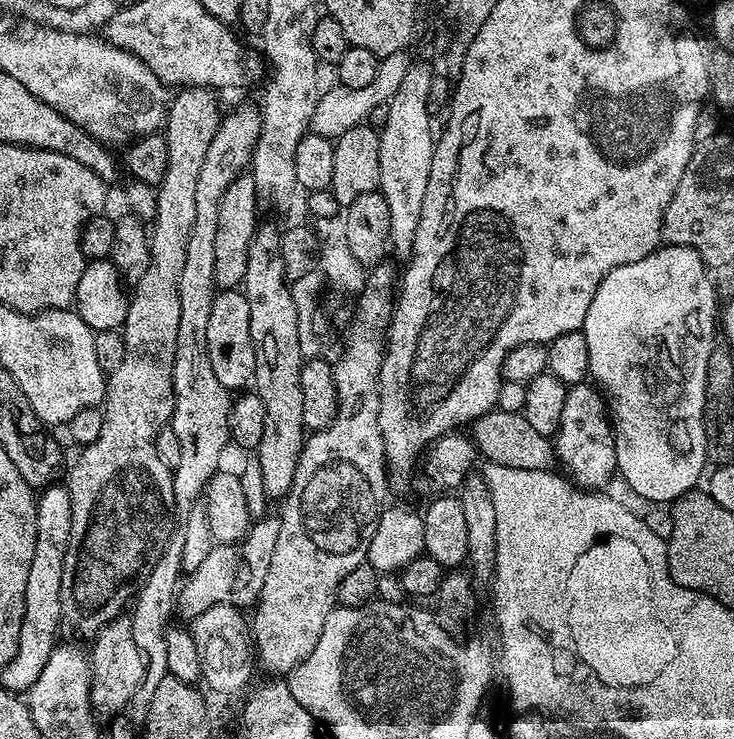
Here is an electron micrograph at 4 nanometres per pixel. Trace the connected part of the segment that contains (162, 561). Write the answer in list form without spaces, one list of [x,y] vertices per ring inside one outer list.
[[[173,534],[168,537],[168,542],[164,545],[158,562],[150,570],[147,579],[142,582],[139,590],[135,593],[134,603],[130,608],[134,646],[138,646],[138,654],[142,654],[142,666],[144,667],[144,677],[138,686],[138,690],[134,690],[134,698],[130,705],[130,713],[132,712],[136,722],[144,721],[150,706],[150,698],[154,698],[154,690],[158,690],[158,682],[162,682],[162,678],[168,675],[164,635],[168,633],[169,627],[173,623],[172,612],[174,616],[178,608],[178,597],[184,569],[182,566],[183,541],[183,535],[180,534]]]

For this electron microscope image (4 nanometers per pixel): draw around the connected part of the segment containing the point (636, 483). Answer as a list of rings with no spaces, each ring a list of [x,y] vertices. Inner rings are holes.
[[[686,245],[661,246],[646,258],[606,274],[584,319],[582,331],[590,349],[588,370],[606,397],[616,434],[619,475],[624,475],[625,482],[642,499],[656,504],[667,505],[693,491],[706,468],[706,366],[712,345],[718,340],[718,304],[716,308],[716,292],[708,273],[704,260],[694,249]]]

